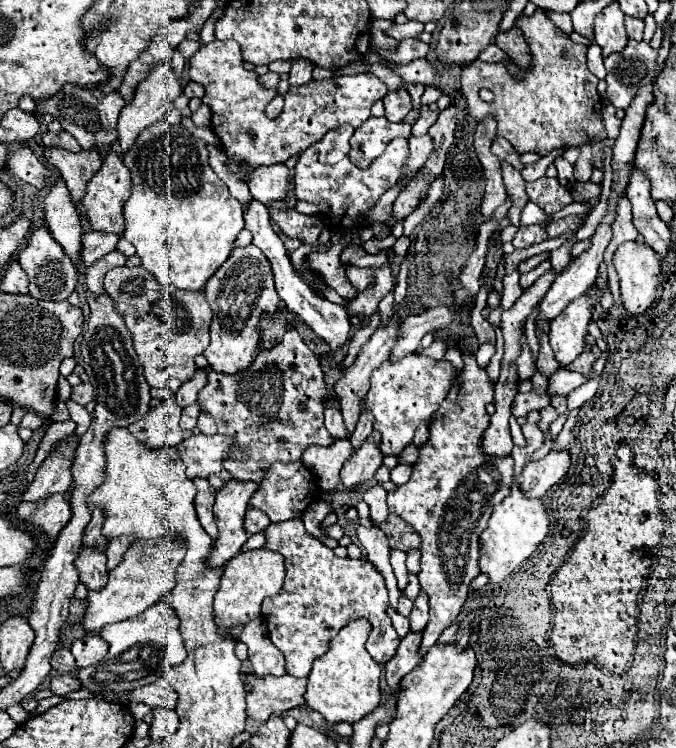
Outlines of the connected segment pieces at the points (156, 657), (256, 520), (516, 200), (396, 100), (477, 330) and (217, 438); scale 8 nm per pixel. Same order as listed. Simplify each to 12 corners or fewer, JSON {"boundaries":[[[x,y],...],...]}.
{"boundaries":[[[162,598],[106,624],[106,660],[80,668],[82,688],[126,692],[180,664],[180,622]],[[248,508],[244,528],[248,534],[270,526],[268,516],[258,508]],[[502,162],[506,192],[512,200],[508,218],[520,226],[520,212],[528,202],[524,178]],[[406,88],[384,98],[386,118],[400,122],[412,110]],[[480,290],[470,324],[480,342],[494,342],[494,328],[484,320],[488,292]],[[220,434],[180,442],[186,476],[222,472],[232,442]]]}

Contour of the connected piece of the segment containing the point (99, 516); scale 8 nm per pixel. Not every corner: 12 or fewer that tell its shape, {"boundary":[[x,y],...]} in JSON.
{"boundary":[[92,508],[92,520],[86,526],[84,544],[106,548],[102,536],[104,510]]}

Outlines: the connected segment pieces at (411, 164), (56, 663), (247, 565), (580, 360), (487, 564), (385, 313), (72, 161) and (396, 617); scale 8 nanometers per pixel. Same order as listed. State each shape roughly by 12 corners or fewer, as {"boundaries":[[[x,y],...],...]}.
{"boundaries":[[[430,134],[410,136],[402,176],[420,170],[434,150]],[[60,648],[52,654],[52,668],[58,674],[76,670],[70,650]],[[268,548],[228,560],[214,596],[220,632],[252,616],[284,582]],[[588,336],[586,352],[582,352],[568,370],[588,374],[592,362],[596,360],[590,354],[594,338]],[[514,482],[480,534],[480,570],[504,584],[548,536]],[[389,292],[379,303],[382,324],[393,314],[394,296]],[[96,146],[72,154],[46,148],[44,158],[60,170],[74,206],[84,214],[86,184],[102,164]],[[388,606],[396,632],[400,638],[410,632],[410,620]]]}

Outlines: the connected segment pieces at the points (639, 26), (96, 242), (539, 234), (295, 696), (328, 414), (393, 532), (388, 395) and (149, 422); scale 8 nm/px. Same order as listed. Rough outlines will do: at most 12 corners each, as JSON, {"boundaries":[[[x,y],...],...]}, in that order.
{"boundaries":[[[626,16],[626,32],[634,40],[644,36],[644,20]],[[88,230],[82,262],[94,264],[116,250],[120,236]],[[544,226],[518,228],[514,248],[546,240]],[[248,674],[246,718],[304,704],[306,678]],[[324,410],[324,426],[334,440],[348,438],[340,410]],[[388,516],[382,532],[390,548],[406,552],[420,546],[410,524],[398,516]],[[410,352],[372,372],[362,412],[398,456],[454,380],[446,358]],[[174,396],[128,432],[150,450],[176,446],[180,406]]]}

